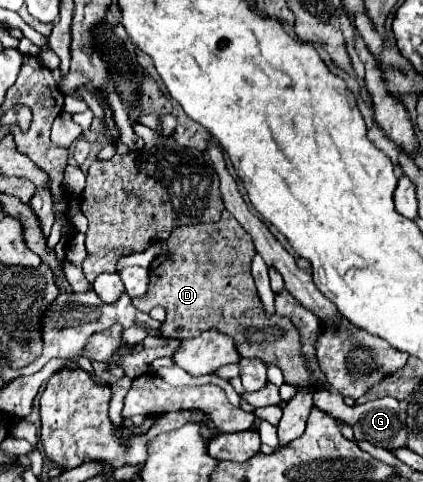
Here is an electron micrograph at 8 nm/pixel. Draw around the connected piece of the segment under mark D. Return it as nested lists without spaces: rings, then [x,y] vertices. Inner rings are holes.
[[[221,219],[217,223],[205,225],[185,225],[173,229],[167,245],[171,247],[169,255],[155,257],[151,261],[151,281],[147,297],[133,299],[133,305],[137,305],[137,309],[143,309],[145,313],[149,313],[151,307],[161,305],[167,311],[167,321],[161,325],[165,337],[189,339],[197,337],[203,331],[217,329],[219,333],[235,341],[235,349],[241,357],[263,359],[267,365],[277,363],[283,369],[287,383],[309,387],[305,357],[299,353],[299,333],[295,333],[295,327],[287,319],[267,319],[259,305],[259,295],[251,277],[251,261],[255,255],[255,247],[251,237],[247,237],[247,231],[235,219]],[[211,233],[215,233],[215,241],[211,241]],[[215,245],[227,247],[221,255],[215,255],[211,249]],[[207,267],[223,267],[221,271],[229,269],[229,273],[223,281],[213,283],[213,277],[209,279],[209,273],[205,271]]]

